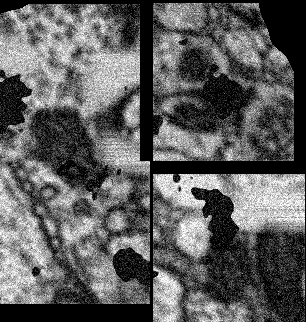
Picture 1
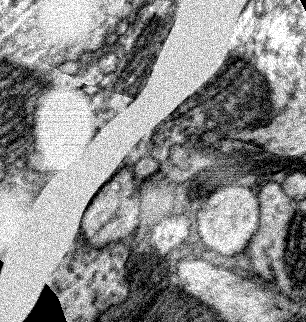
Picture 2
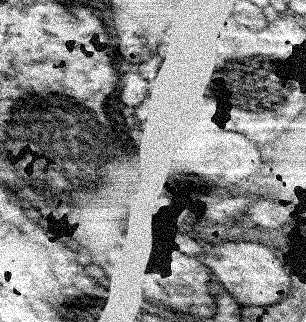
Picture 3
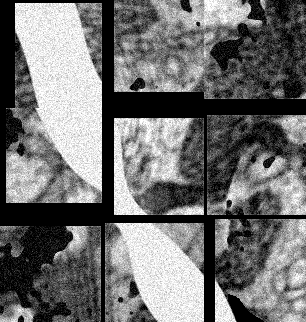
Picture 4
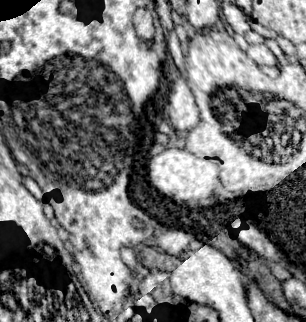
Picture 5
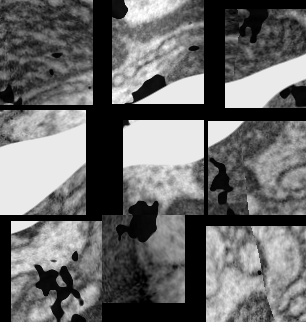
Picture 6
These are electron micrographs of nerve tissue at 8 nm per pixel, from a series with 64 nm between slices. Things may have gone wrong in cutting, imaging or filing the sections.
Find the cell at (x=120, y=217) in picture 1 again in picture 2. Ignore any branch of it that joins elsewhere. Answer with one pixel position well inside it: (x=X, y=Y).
(x=146, y=167)

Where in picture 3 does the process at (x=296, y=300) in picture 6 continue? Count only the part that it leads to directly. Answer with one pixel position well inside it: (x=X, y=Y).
(x=248, y=14)

